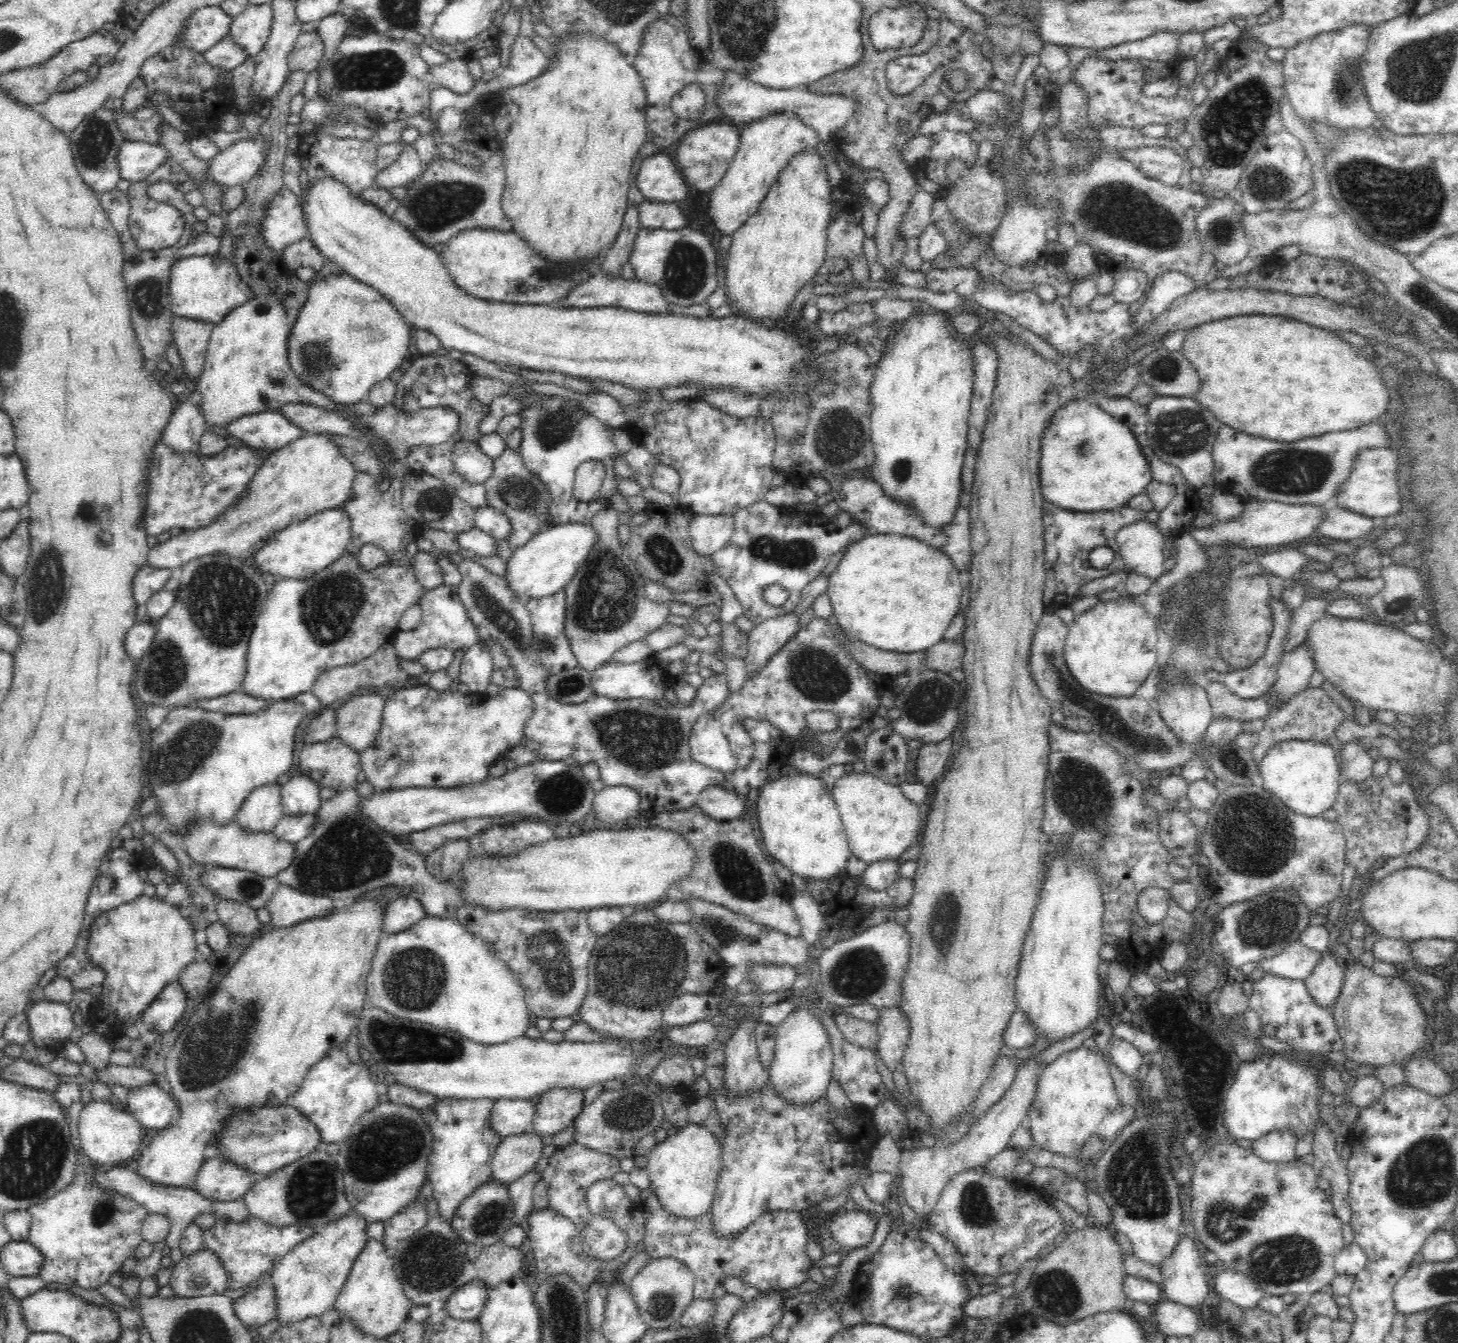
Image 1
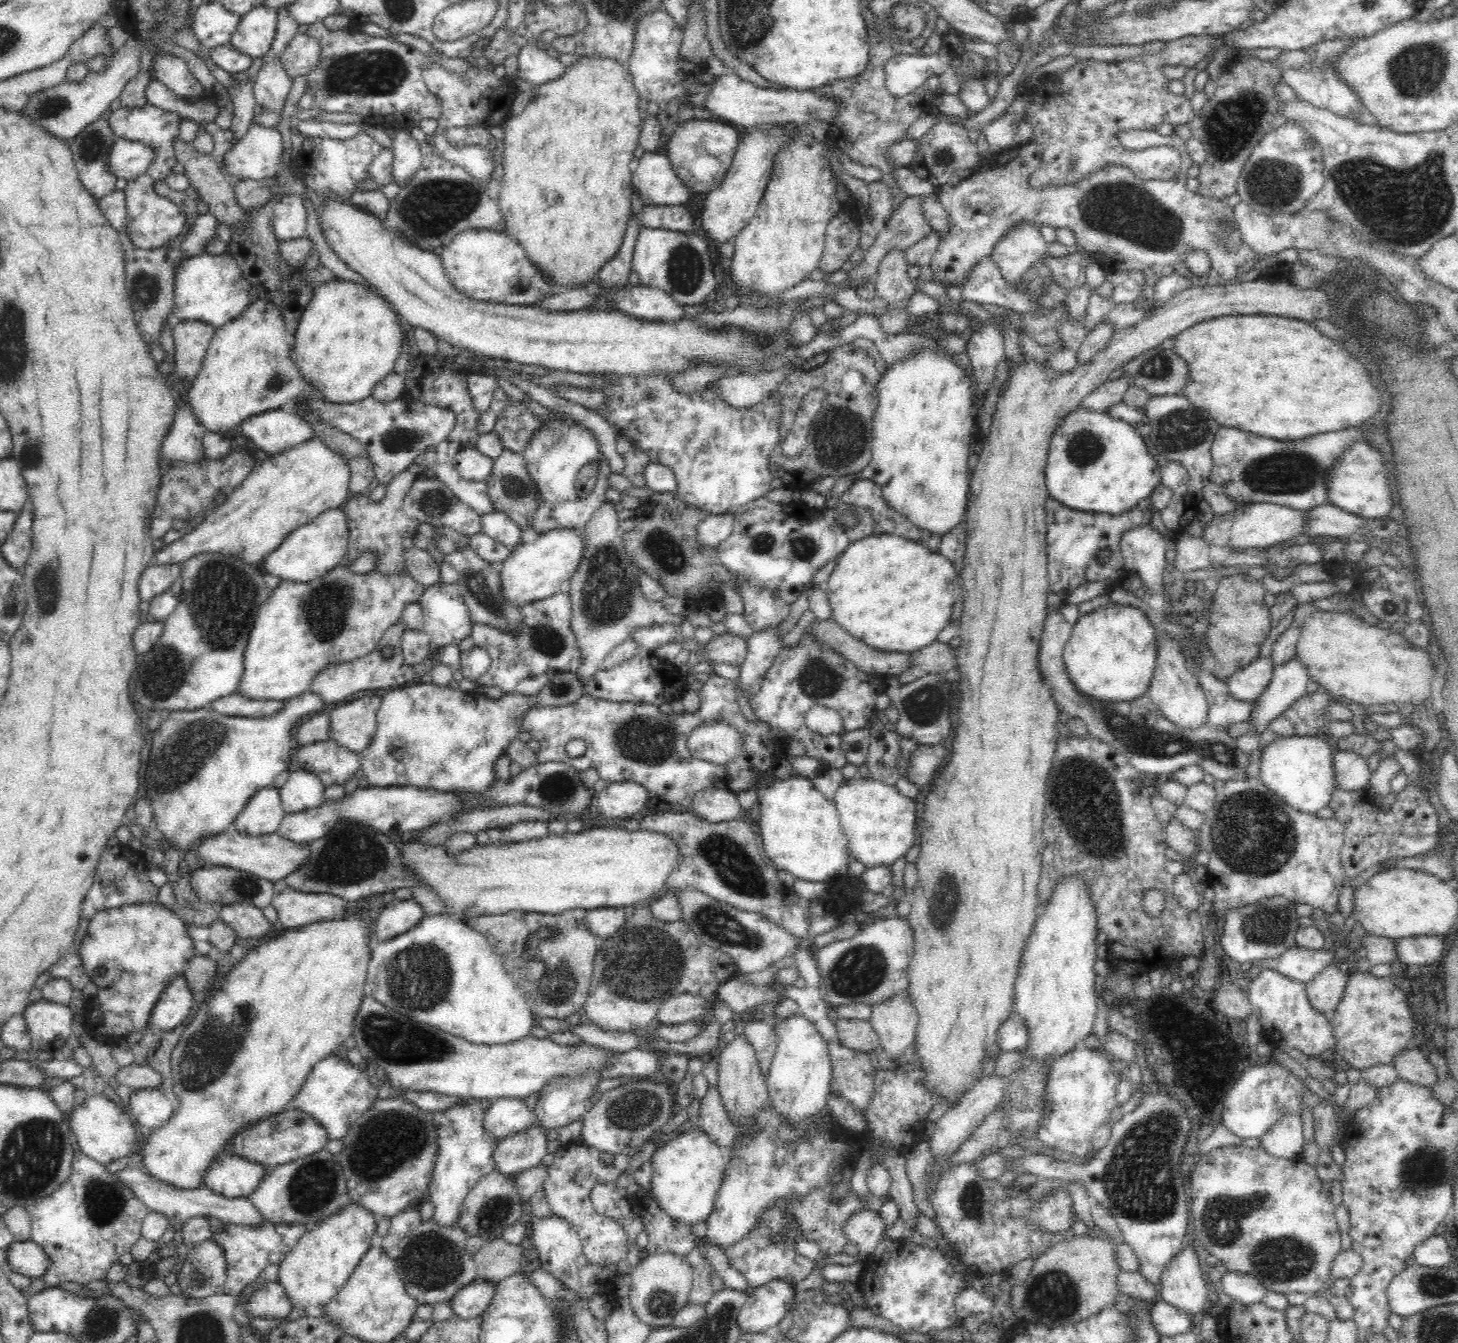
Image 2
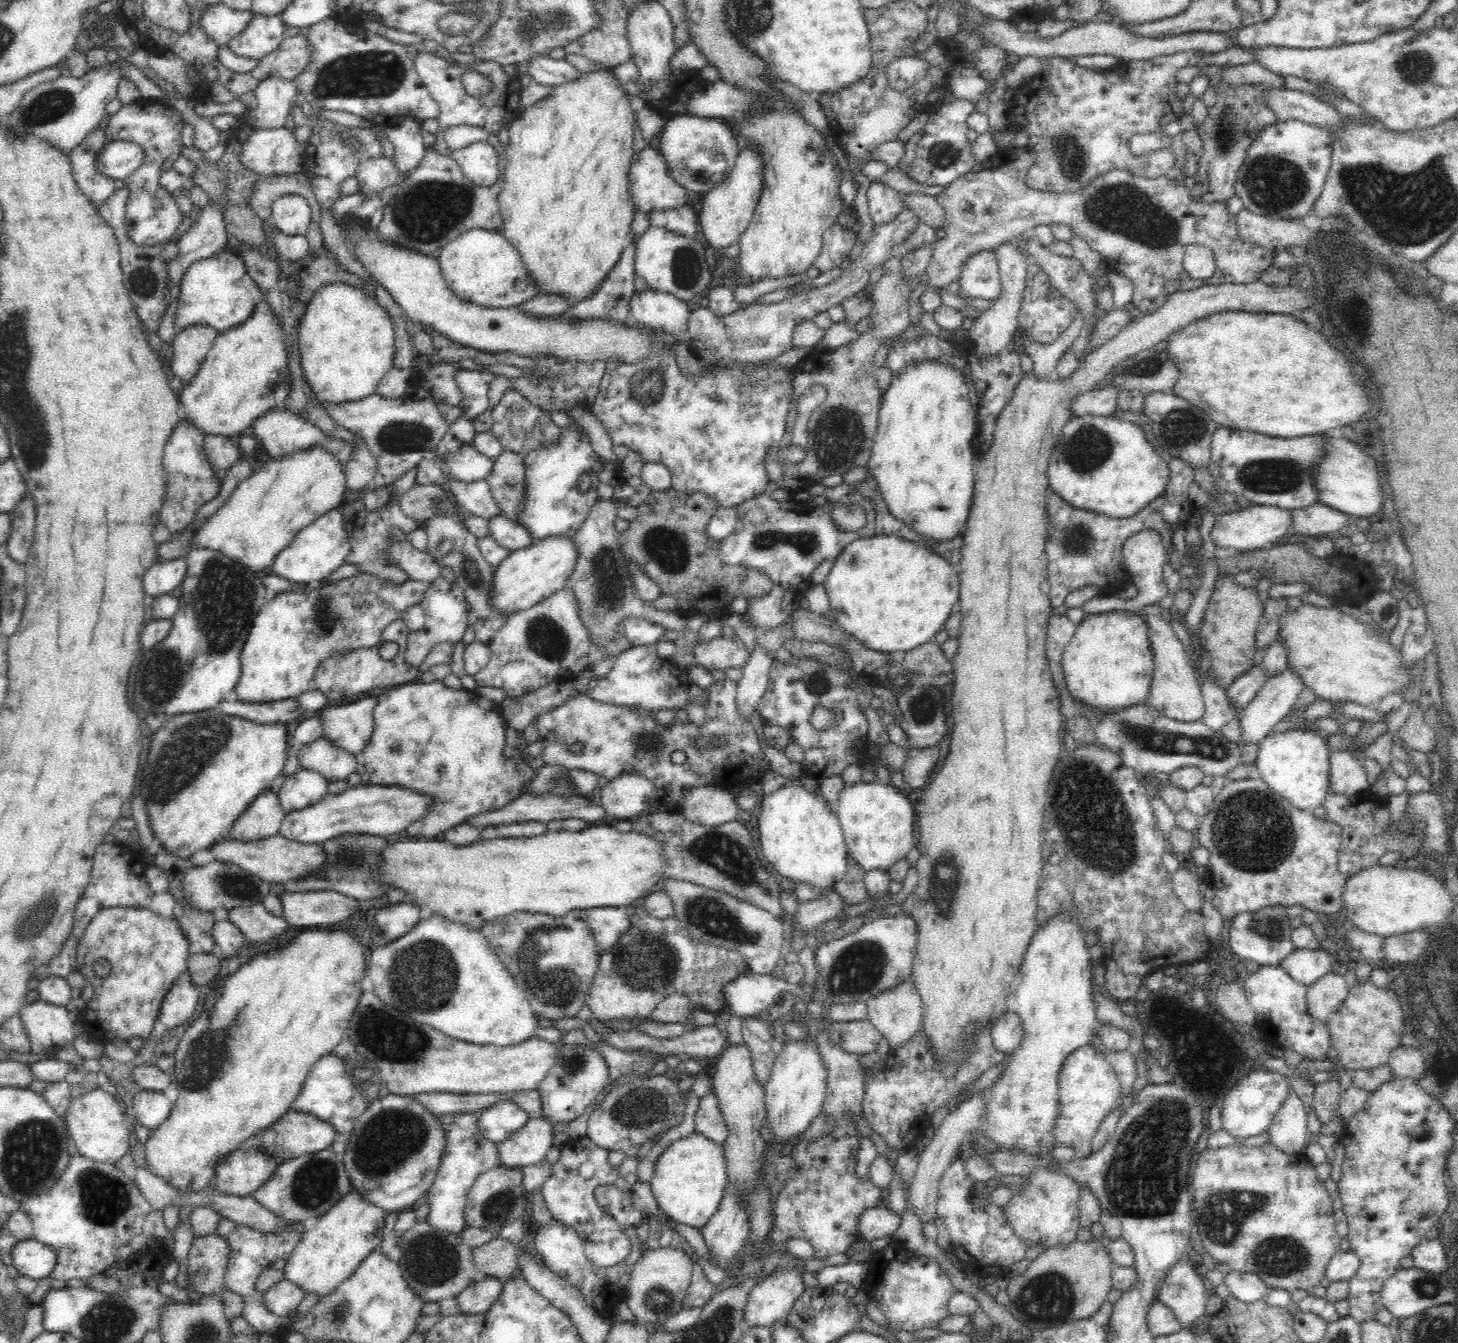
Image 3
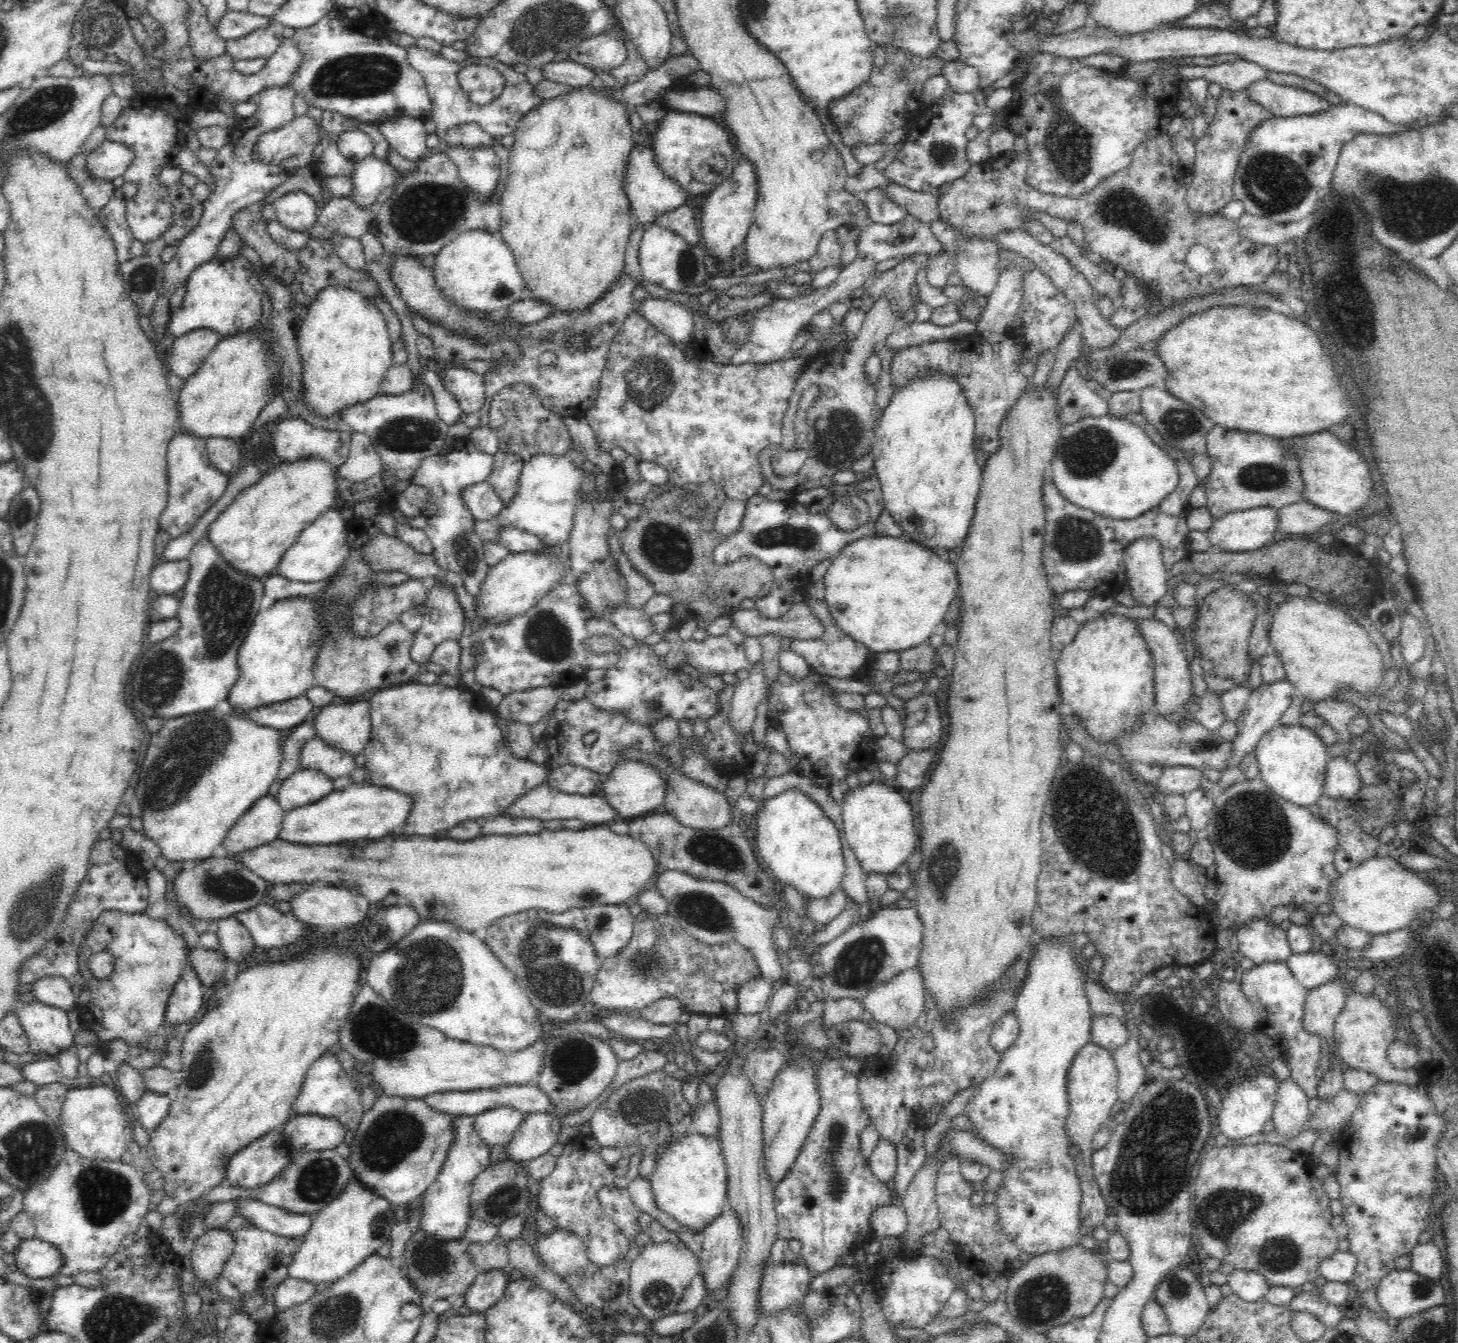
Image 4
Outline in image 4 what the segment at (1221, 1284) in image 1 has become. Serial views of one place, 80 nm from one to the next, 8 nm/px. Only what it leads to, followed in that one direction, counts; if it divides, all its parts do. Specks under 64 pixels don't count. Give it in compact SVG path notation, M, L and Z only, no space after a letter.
M1234 1269L1226 1276L1232 1292L1246 1302L1254 1302L1265 1296L1271 1284L1266 1282L1262 1273Z

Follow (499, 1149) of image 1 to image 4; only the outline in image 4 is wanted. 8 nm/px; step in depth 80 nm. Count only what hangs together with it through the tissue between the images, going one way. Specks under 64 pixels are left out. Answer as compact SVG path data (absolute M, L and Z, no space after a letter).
M526 1113L522 1124L504 1148L507 1159L526 1164L547 1153L560 1134L559 1117L554 1113Z

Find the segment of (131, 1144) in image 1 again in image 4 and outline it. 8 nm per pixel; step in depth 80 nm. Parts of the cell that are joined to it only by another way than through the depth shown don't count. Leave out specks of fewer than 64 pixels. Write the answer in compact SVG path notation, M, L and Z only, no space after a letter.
M92 1082L92 1087L70 1088L58 1119L67 1148L82 1158L117 1161L127 1151L126 1134L129 1129L125 1110L118 1102L115 1089L98 1082L96 1084Z

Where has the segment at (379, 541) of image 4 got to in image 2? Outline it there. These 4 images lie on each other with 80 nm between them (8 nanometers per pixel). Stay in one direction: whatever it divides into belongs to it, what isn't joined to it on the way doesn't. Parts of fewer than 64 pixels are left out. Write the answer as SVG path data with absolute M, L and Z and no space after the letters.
M418 547L405 549L405 571L424 588L441 580L439 562L427 551Z

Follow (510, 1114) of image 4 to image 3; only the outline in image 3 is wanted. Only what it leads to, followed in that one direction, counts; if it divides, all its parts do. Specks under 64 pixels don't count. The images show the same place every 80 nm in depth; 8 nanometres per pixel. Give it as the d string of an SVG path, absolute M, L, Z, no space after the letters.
M498 1100L479 1112L478 1128L492 1142L500 1143L529 1121L529 1114L513 1100Z

